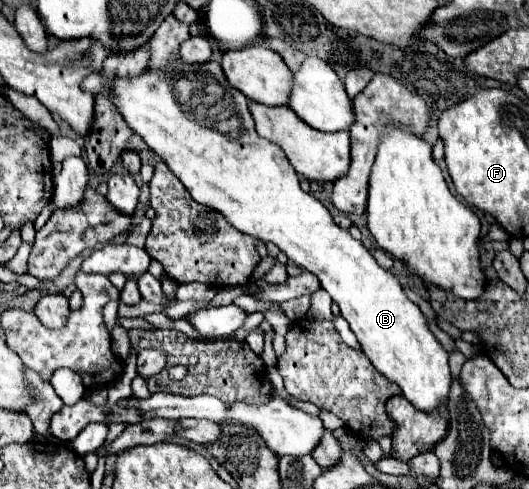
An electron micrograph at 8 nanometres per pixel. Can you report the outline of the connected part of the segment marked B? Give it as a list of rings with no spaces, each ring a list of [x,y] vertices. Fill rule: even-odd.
[[[178,58],[172,66],[146,68],[138,76],[116,76],[112,80],[106,80],[102,70],[92,70],[82,80],[82,90],[90,94],[108,94],[128,128],[134,134],[138,134],[148,144],[148,148],[174,172],[174,176],[186,186],[194,200],[224,214],[224,218],[236,230],[264,242],[274,242],[288,256],[290,262],[316,274],[320,286],[332,296],[332,300],[340,308],[340,314],[350,324],[350,330],[356,334],[362,352],[368,356],[368,360],[374,364],[378,372],[382,372],[386,378],[400,386],[402,394],[410,404],[414,404],[418,410],[430,412],[446,402],[452,384],[448,352],[430,332],[428,320],[424,318],[420,308],[406,296],[398,278],[390,270],[380,268],[368,252],[368,248],[364,248],[360,240],[352,238],[348,230],[338,228],[328,208],[300,188],[298,174],[292,170],[280,146],[264,138],[258,138],[254,130],[254,120],[248,110],[248,100],[242,92],[230,86],[218,62],[186,64]],[[226,118],[234,118],[238,132],[224,130]]]

